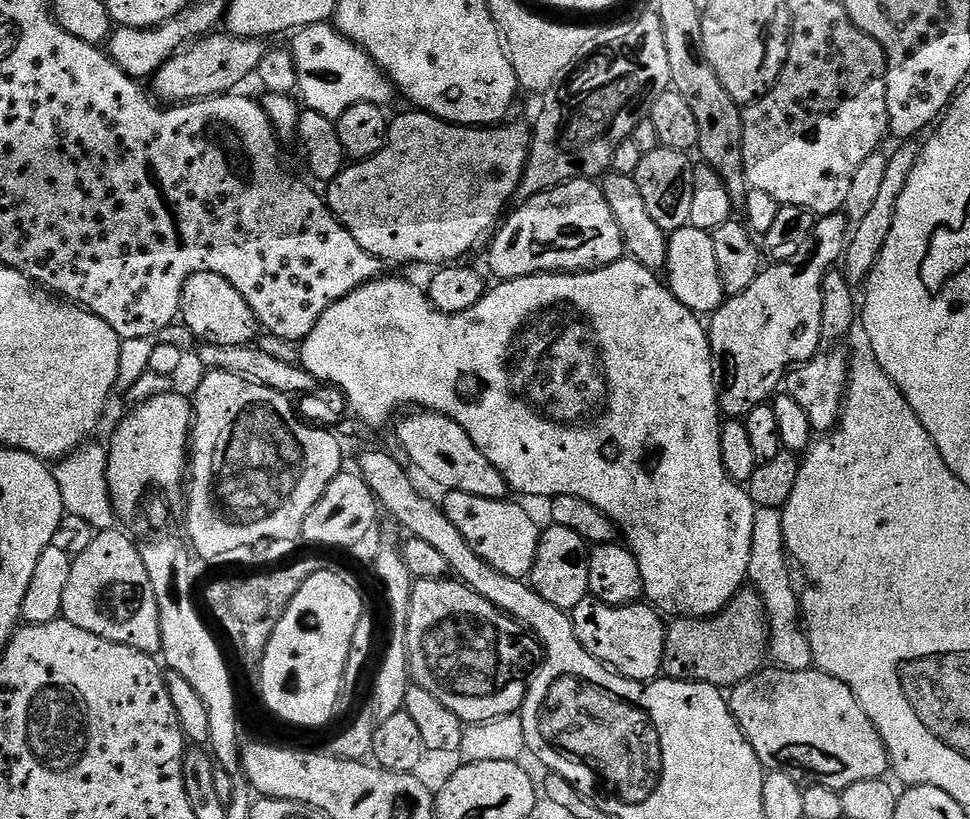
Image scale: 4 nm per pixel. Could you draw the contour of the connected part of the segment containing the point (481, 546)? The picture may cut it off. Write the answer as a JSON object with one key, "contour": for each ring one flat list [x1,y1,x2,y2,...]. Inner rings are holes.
{"contour":[[448,492,445,497,445,500,442,500,442,507,446,518,454,524,458,534,462,534,462,538,466,540,470,550,474,550,474,554,478,554,478,558,482,558,490,566,494,566,494,570,506,574,506,578,527,581,531,577,534,558,538,554,538,542,542,528,541,525,536,525,535,518,522,505,512,504,511,499,478,498,474,494,465,492]]}

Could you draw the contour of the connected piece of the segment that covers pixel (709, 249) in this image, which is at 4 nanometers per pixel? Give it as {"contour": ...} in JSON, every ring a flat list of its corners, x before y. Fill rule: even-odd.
{"contour":[[689,226,679,228,670,233,664,268,666,273,668,272,666,283,669,290,674,294,674,298,678,298,678,302,682,302,682,306,686,306,691,312,711,314,717,312,724,304,726,297,724,295,724,287,722,286,722,274,718,274,718,257,714,251,714,238,711,232]]}

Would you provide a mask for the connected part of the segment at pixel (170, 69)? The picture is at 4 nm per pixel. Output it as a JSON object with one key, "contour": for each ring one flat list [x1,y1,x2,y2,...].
{"contour":[[217,30,201,39,192,41,191,44,183,47,180,51,174,53,166,61,156,75,151,77,150,88,151,95,157,101,165,105,187,104,190,100,205,100,211,96,227,96,235,93,236,88,243,82,247,76,251,77,255,73,258,62,262,62,266,51,264,40,247,40,241,36,233,36,224,30]]}

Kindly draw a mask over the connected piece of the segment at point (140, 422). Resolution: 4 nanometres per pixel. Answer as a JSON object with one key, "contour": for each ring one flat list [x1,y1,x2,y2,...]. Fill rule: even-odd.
{"contour":[[169,390,139,401,134,408,133,412,125,414,124,421,112,432,112,441,106,444,106,486,110,502,121,521,141,511,149,495,148,488,156,487,161,493,169,494,179,484,181,487,186,480,190,459,192,400,189,397]]}

